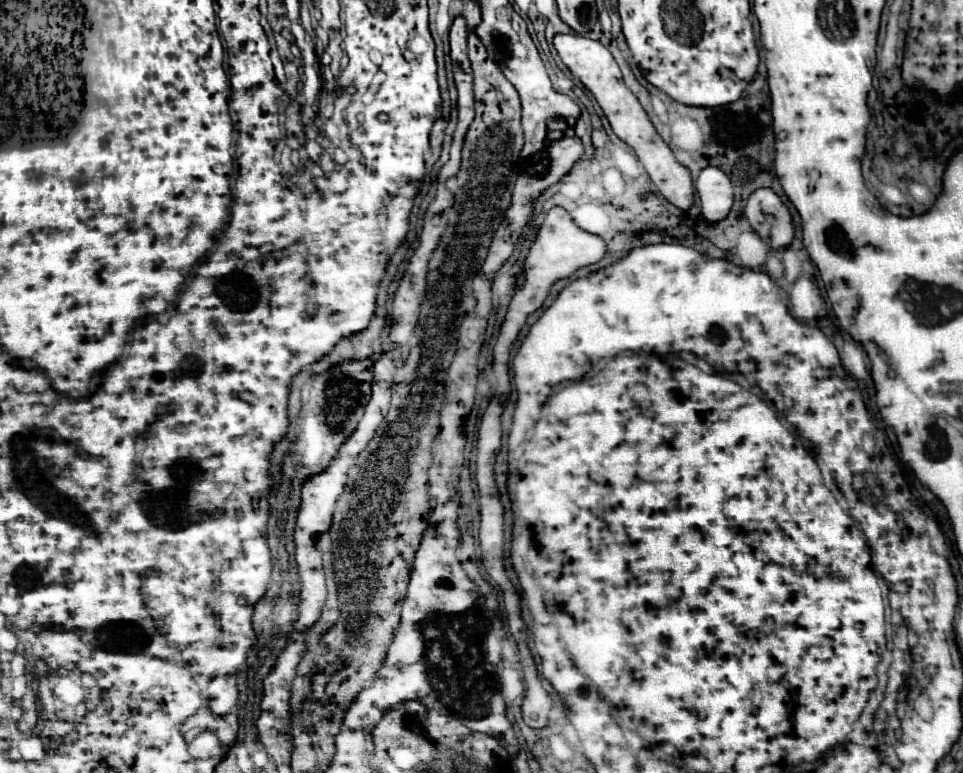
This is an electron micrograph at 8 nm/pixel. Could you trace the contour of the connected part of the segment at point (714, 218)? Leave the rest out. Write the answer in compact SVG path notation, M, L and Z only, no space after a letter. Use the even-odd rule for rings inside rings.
M707 166L705 170L701 170L695 182L695 190L701 198L701 216L707 224L721 222L729 216L735 202L733 186L719 168Z

